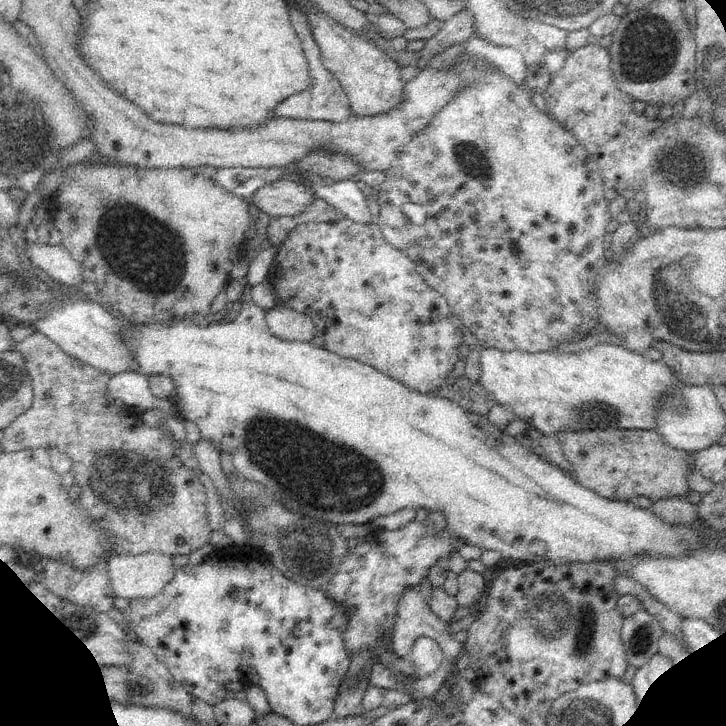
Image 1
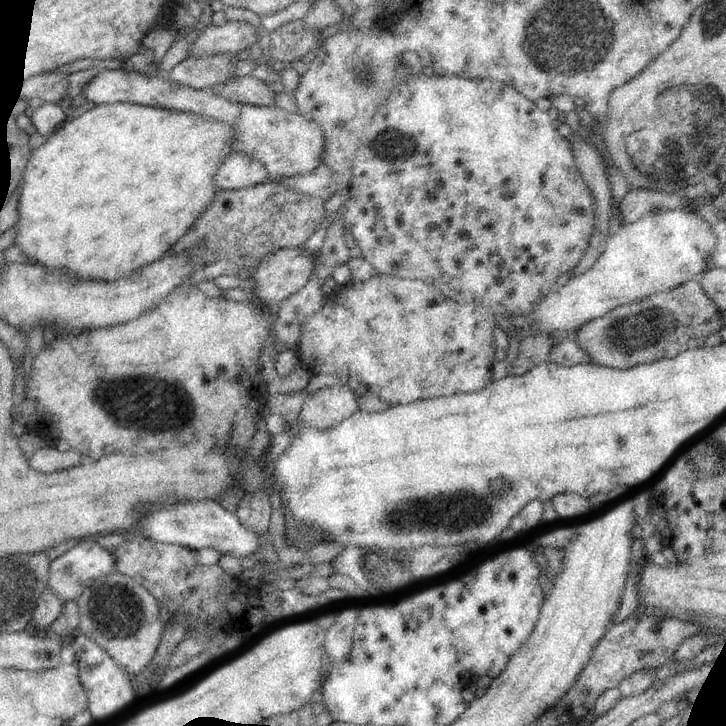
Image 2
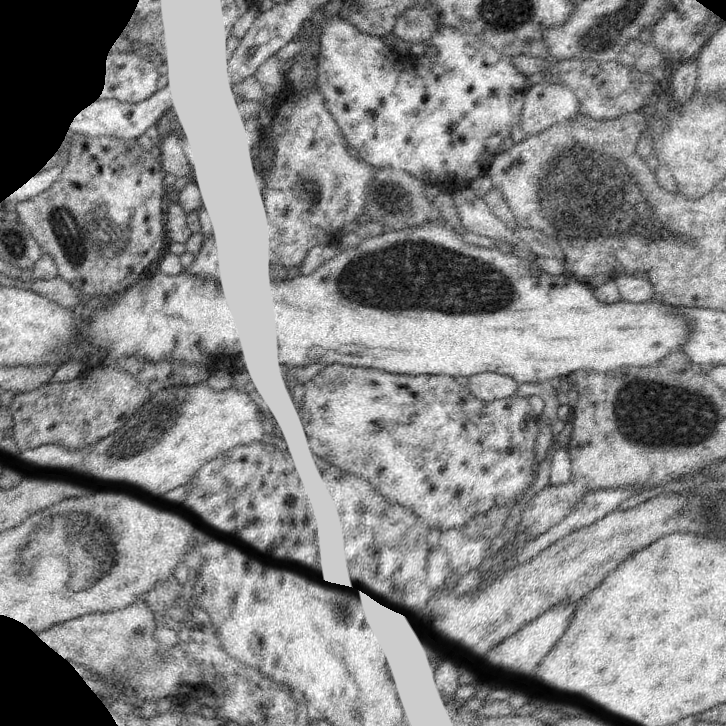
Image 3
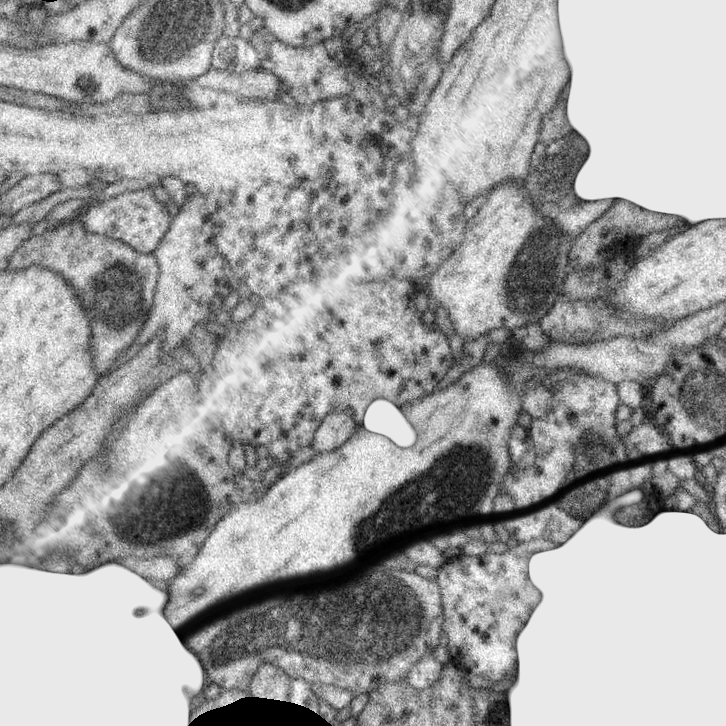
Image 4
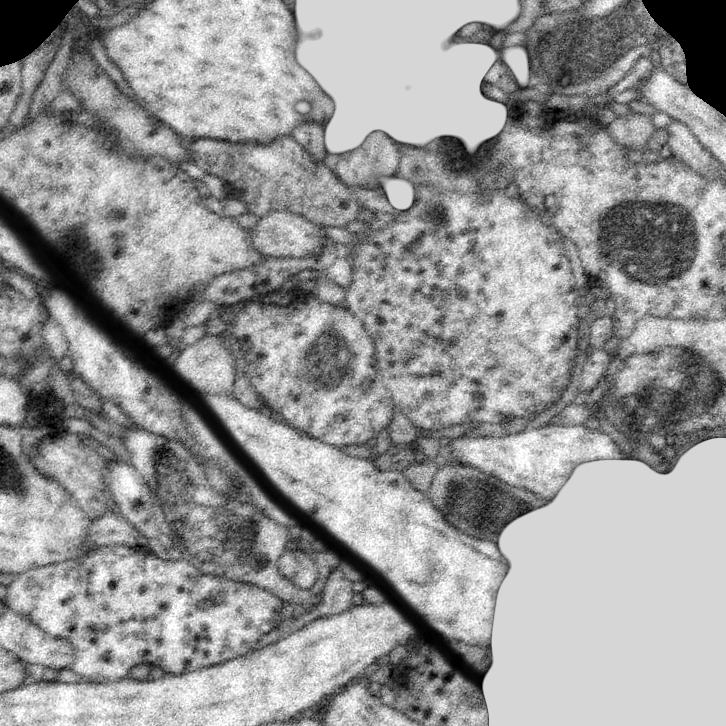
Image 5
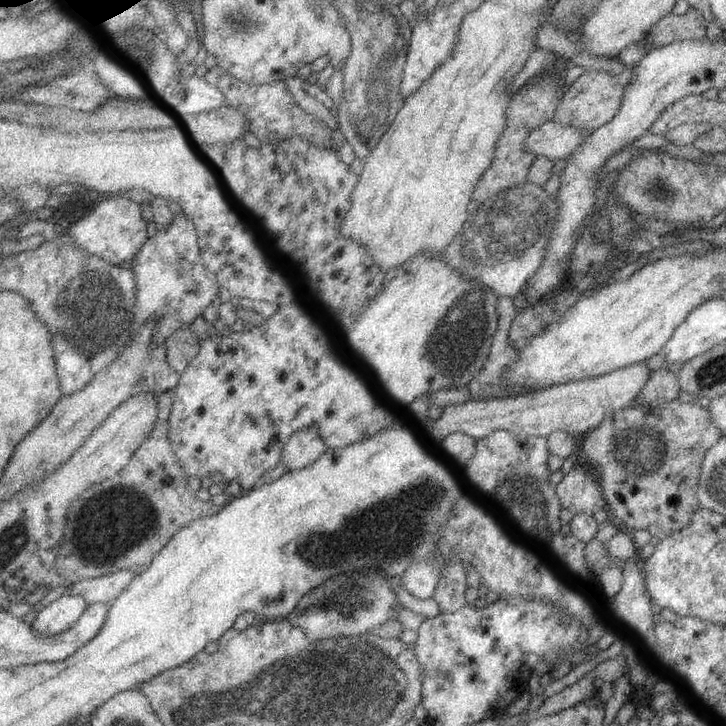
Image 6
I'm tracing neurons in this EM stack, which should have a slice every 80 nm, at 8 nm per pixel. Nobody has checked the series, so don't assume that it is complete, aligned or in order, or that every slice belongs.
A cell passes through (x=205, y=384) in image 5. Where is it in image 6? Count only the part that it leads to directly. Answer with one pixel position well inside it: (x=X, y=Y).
(x=304, y=449)

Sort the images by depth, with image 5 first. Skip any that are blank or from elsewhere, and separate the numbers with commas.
5, 2, 1, 3, 4, 6

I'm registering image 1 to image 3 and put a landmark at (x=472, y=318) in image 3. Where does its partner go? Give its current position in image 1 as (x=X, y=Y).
(x=283, y=409)

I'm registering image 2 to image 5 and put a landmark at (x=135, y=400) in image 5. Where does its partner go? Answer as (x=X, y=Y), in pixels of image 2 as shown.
(x=300, y=542)

